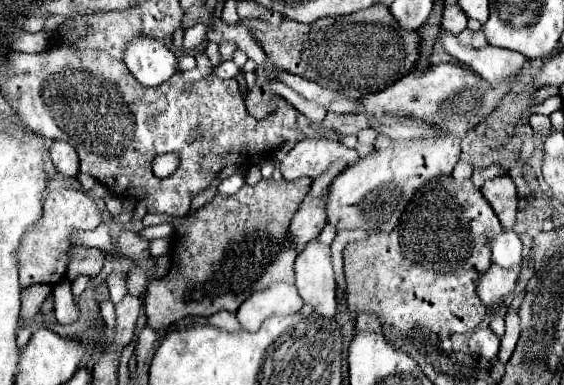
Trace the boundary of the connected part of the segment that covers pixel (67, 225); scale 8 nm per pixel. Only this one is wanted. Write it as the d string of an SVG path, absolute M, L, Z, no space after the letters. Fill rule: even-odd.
M54 189L44 199L44 215L42 219L26 231L22 237L22 247L18 249L18 269L20 269L20 285L28 287L32 283L50 283L56 285L68 267L70 247L76 243L72 239L74 229L94 229L100 223L100 209L94 199L84 191L76 189Z

